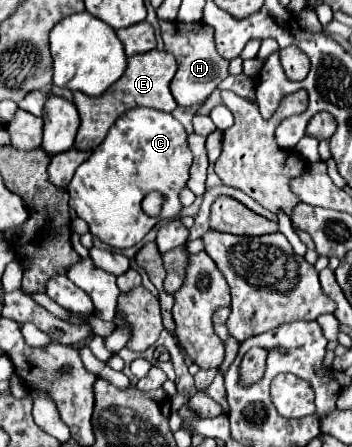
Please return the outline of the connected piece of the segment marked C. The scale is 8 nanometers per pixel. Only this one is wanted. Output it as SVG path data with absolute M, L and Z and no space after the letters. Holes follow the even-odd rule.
M135 108L129 110L127 114L121 114L107 132L107 138L101 142L99 148L91 152L87 162L75 170L75 178L69 182L69 206L73 204L73 210L77 212L79 218L83 218L89 224L89 232L105 242L107 246L115 250L123 250L129 246L135 246L145 238L145 234L157 226L163 220L173 220L181 212L181 202L179 202L179 192L189 180L189 168L193 164L193 154L187 144L187 132L179 120L175 120L171 114L161 112L161 110L151 110L151 108ZM157 190L165 196L163 210L157 218L147 216L141 210L141 200L147 192Z

